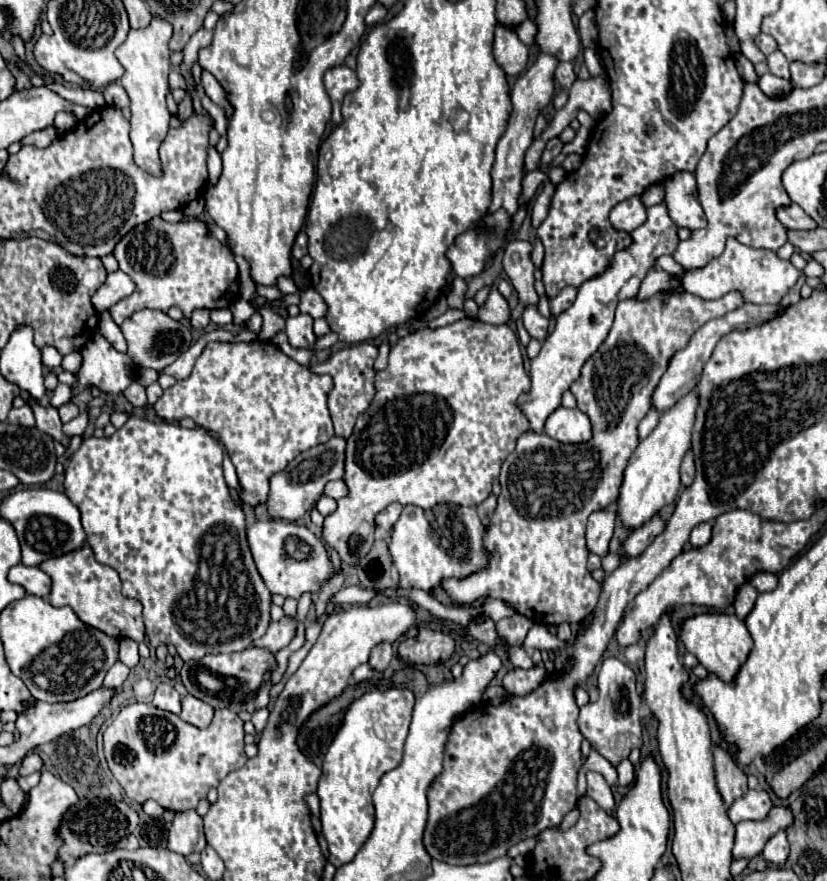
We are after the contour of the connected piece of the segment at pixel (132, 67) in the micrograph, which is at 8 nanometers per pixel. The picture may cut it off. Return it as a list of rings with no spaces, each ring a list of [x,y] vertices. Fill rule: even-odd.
[[[153,16],[151,24],[145,30],[129,30],[127,40],[117,48],[117,60],[123,64],[125,74],[119,80],[127,90],[131,100],[131,142],[133,142],[133,160],[145,172],[159,176],[161,174],[161,158],[159,146],[169,132],[171,114],[167,110],[167,94],[171,92],[167,76],[171,70],[167,42],[171,38],[171,24]]]

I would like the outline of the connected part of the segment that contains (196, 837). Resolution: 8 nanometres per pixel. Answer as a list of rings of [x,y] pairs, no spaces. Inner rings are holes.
[[[197,810],[177,812],[169,830],[167,848],[177,854],[189,856],[191,852],[201,852],[205,846],[207,840],[203,834],[203,820]]]

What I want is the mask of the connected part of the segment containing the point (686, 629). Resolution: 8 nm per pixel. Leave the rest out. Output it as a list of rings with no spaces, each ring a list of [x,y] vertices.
[[[705,612],[685,618],[681,624],[681,640],[685,648],[697,656],[697,660],[709,670],[715,672],[719,678],[731,682],[739,666],[745,662],[749,650],[753,648],[751,634],[743,620],[735,614],[721,614],[721,612]]]

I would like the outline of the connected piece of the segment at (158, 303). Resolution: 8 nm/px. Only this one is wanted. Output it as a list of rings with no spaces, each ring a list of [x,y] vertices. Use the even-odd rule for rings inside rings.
[[[157,216],[125,234],[115,246],[113,256],[117,258],[119,268],[137,284],[137,290],[131,296],[109,308],[119,326],[141,308],[167,312],[171,306],[177,306],[185,318],[189,318],[195,308],[227,308],[239,298],[237,264],[233,254],[225,244],[207,236],[201,220],[181,220],[171,224]],[[227,290],[229,300],[223,300]]]

